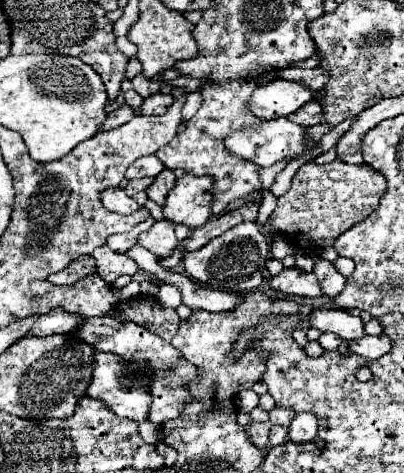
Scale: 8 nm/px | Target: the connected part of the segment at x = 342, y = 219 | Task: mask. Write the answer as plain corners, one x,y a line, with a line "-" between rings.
332,161
328,165
302,165
286,195
278,197
278,205
270,221
298,249
324,249
334,245
336,237
378,209
380,197
386,193
386,179
370,165
348,165

